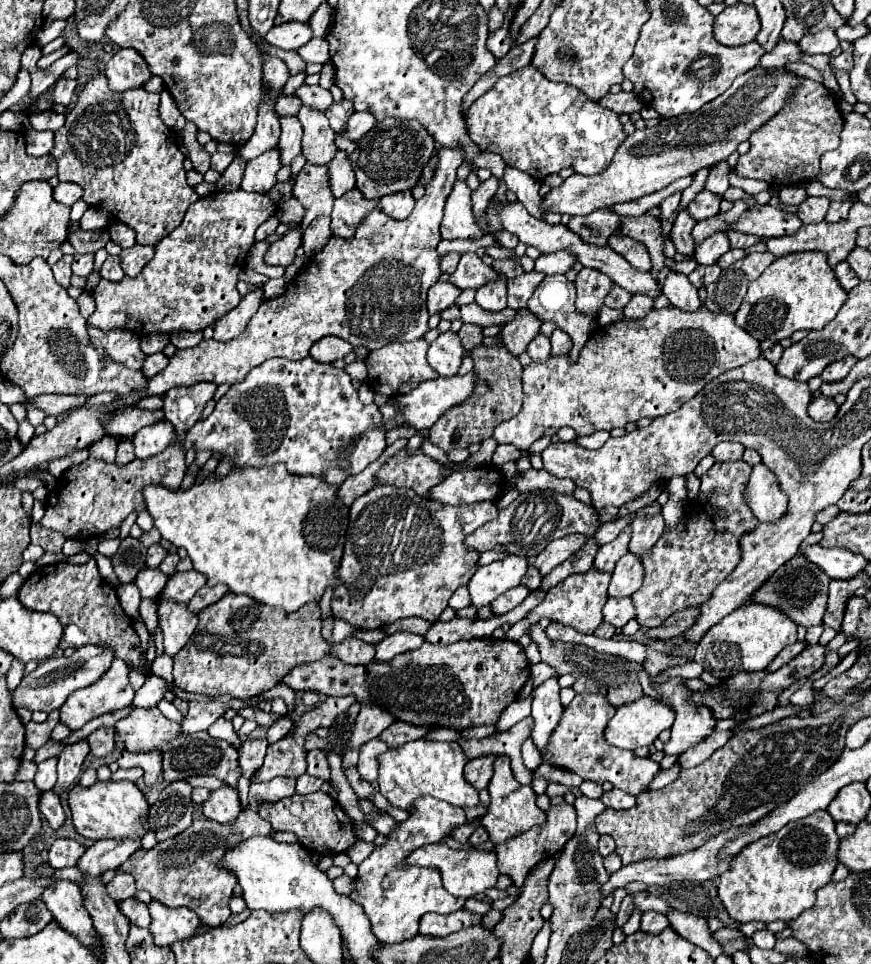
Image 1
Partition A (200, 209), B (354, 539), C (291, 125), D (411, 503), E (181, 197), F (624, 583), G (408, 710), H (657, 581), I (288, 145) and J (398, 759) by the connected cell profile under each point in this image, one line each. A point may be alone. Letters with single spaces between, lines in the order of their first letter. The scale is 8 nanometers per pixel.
A
B D
C I
E
F
G
H
J

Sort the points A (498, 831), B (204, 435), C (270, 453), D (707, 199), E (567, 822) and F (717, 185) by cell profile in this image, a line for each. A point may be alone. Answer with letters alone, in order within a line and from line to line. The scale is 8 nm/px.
A
B C
D
E
F

